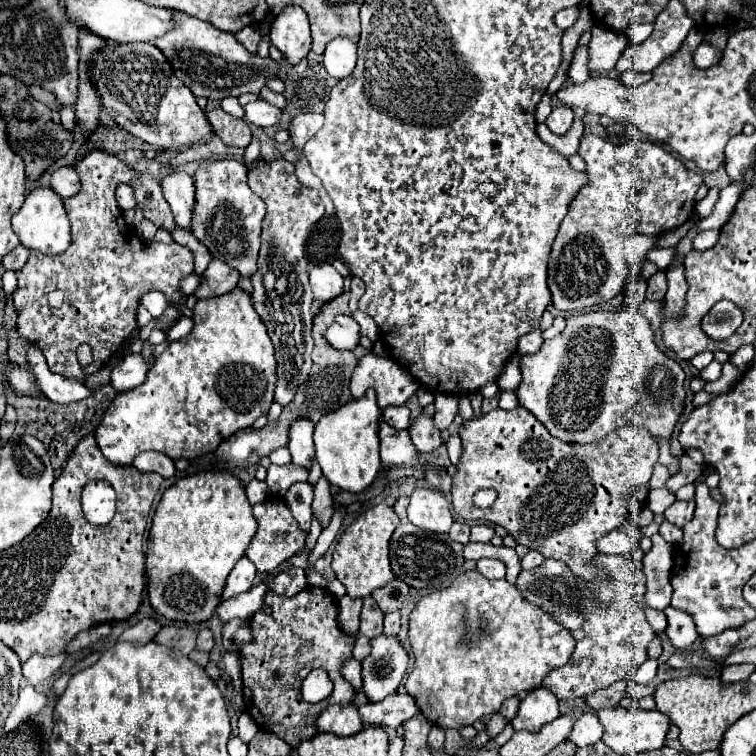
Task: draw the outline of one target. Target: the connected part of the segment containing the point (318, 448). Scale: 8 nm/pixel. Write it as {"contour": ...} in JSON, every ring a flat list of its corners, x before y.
{"contour":[[367,391,363,399,351,399,351,403,323,415,315,425,315,455,323,475,329,483,349,493,361,493,367,489,381,469,379,461,379,421,381,409,375,399,375,391]]}

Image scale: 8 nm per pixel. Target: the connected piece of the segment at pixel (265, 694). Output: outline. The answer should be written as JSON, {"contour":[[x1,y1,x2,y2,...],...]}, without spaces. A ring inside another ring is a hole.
{"contour":[[305,587,293,597,265,595,265,605,249,619,253,639,239,649,243,669,243,699,245,707,259,725,297,747,301,741,317,735,315,719,329,705,349,705,355,689,341,675,345,661,353,659,353,645,357,633,343,633,337,619,337,599,323,587],[313,669,323,669,333,681,333,693,317,705,301,699,301,683]]}

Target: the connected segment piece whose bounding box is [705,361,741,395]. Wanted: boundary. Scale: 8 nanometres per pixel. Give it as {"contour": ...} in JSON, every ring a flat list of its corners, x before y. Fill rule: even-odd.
{"contour":[[727,361,727,363,723,365,721,377,719,377,717,381,705,385,705,391,707,391,707,393,713,393,713,395,721,395,721,393,725,393,725,391,731,391,731,387,733,387,735,383,739,383,739,379,741,379,741,371,739,371,731,361]]}

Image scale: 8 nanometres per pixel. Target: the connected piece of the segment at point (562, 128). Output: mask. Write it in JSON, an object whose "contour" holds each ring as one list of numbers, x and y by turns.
{"contour":[[559,105,559,107,555,107,551,111,551,115,547,117,545,123,555,135,565,135,571,129,571,125,573,125,573,111,563,107,563,105]]}

